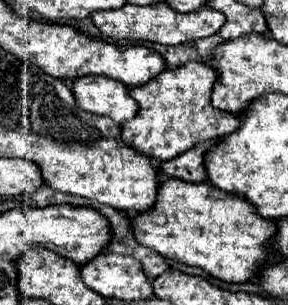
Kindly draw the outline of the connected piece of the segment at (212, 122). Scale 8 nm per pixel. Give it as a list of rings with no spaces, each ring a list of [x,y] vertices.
[[[187,62],[179,68],[163,70],[143,86],[131,86],[129,94],[139,104],[137,114],[121,124],[121,140],[143,156],[167,162],[197,142],[223,138],[239,128],[239,120],[227,112],[211,108],[211,88],[215,70],[209,64]]]

